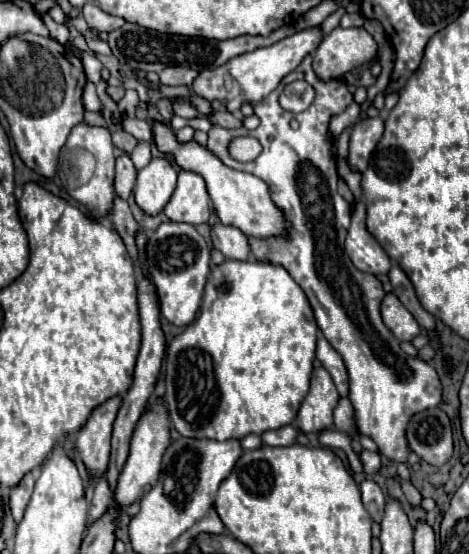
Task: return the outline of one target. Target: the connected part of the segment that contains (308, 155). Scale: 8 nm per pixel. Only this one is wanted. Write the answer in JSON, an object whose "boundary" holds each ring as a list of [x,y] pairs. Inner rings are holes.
{"boundary":[[[306,56],[302,60],[302,64],[290,72],[280,84],[278,88],[284,88],[286,84],[294,82],[294,80],[306,80],[316,88],[316,100],[312,102],[312,106],[300,114],[288,112],[284,108],[280,108],[278,104],[278,96],[280,90],[270,92],[264,100],[260,100],[254,106],[256,116],[260,118],[260,126],[256,130],[246,130],[242,128],[222,128],[218,124],[212,124],[210,132],[208,132],[208,150],[220,158],[226,166],[234,168],[234,170],[242,170],[248,174],[254,174],[258,178],[262,178],[272,194],[272,200],[284,210],[284,214],[288,216],[292,228],[290,228],[290,240],[286,240],[284,236],[278,236],[276,240],[256,240],[250,238],[250,248],[254,258],[258,260],[268,260],[272,264],[280,264],[288,270],[288,274],[300,284],[300,288],[304,290],[304,294],[308,296],[318,328],[322,332],[322,336],[330,342],[330,346],[342,356],[348,374],[350,374],[350,402],[354,406],[356,412],[356,422],[360,424],[360,434],[370,436],[378,448],[380,454],[384,454],[388,460],[392,462],[406,462],[410,448],[408,448],[408,440],[406,440],[406,426],[408,420],[422,410],[428,408],[436,408],[442,400],[442,386],[440,386],[440,378],[436,374],[436,370],[426,364],[420,358],[410,358],[402,348],[400,348],[400,340],[396,340],[396,336],[392,336],[392,332],[386,328],[386,324],[382,322],[380,316],[380,304],[384,298],[384,290],[382,284],[378,282],[378,278],[374,274],[366,274],[360,272],[348,258],[346,250],[344,250],[344,238],[350,226],[350,204],[338,194],[336,182],[338,182],[337,159],[330,152],[330,132],[328,132],[328,124],[330,124],[330,116],[340,114],[350,102],[352,102],[352,94],[346,86],[344,80],[320,80],[314,70],[312,70],[312,56]],[[236,136],[254,136],[260,144],[262,144],[262,152],[256,160],[252,162],[236,162],[228,156],[228,142]]]}

